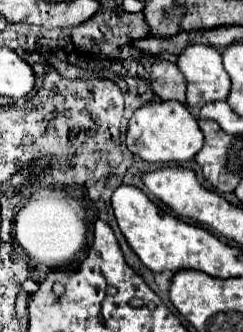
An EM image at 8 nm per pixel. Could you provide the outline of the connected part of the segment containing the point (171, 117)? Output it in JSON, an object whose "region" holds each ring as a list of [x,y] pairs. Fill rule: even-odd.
{"region":[[[150,101],[144,107],[140,107],[126,131],[126,147],[136,153],[140,159],[150,163],[172,163],[172,161],[188,161],[192,159],[204,143],[204,135],[198,127],[196,115],[190,113],[190,109],[178,101]]]}

